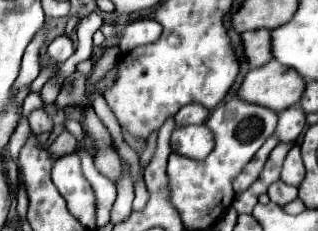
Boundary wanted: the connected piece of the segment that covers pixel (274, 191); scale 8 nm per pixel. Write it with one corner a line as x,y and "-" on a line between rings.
277,180
275,184
271,184
269,188
269,198
271,202
279,204
279,206
285,206
289,204
291,200
297,198
297,188
295,186
289,186
289,184
283,184
281,180

